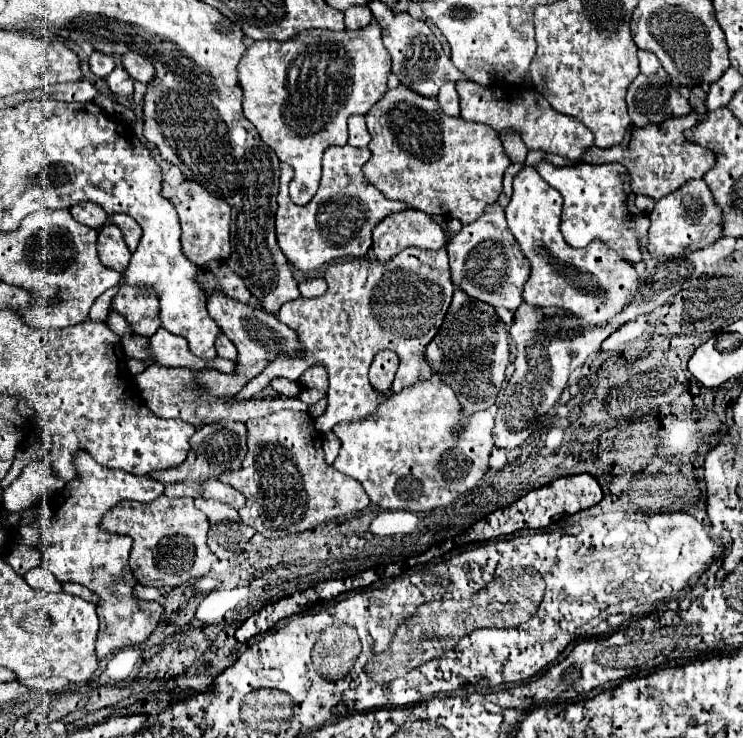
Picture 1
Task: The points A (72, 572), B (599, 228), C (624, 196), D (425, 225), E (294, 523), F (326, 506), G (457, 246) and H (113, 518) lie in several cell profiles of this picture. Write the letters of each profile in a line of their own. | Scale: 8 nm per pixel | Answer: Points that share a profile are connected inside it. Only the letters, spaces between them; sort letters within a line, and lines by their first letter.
A
B C
D
E F
G
H

